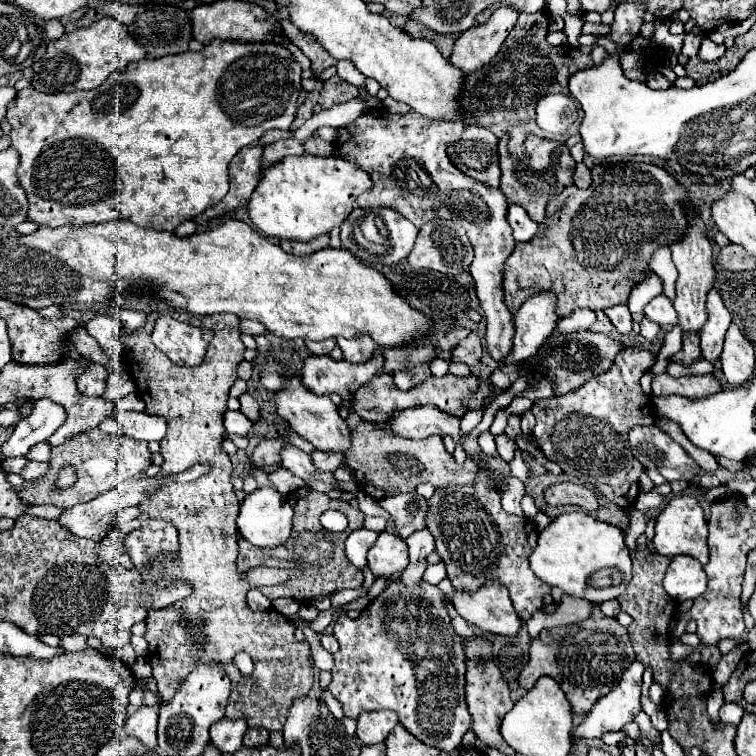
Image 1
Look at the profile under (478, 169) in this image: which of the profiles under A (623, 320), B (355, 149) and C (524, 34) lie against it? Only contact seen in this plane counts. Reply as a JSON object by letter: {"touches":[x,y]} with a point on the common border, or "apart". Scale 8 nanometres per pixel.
{"A":"apart","B":{"touches":[460,168]},"C":{"touches":[487,128]}}

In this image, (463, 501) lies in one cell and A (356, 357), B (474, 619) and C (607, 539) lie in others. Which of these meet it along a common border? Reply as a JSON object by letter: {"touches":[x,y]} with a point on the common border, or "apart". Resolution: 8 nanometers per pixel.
{"A":"apart","B":{"touches":[503,586]},"C":{"touches":[532,568]}}

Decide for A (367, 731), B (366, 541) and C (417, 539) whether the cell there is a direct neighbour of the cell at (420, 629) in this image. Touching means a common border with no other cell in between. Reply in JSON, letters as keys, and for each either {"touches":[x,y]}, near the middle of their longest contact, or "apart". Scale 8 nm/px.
{"A":{"touches":[381,709]},"B":"apart","C":{"touches":[409,583]}}

